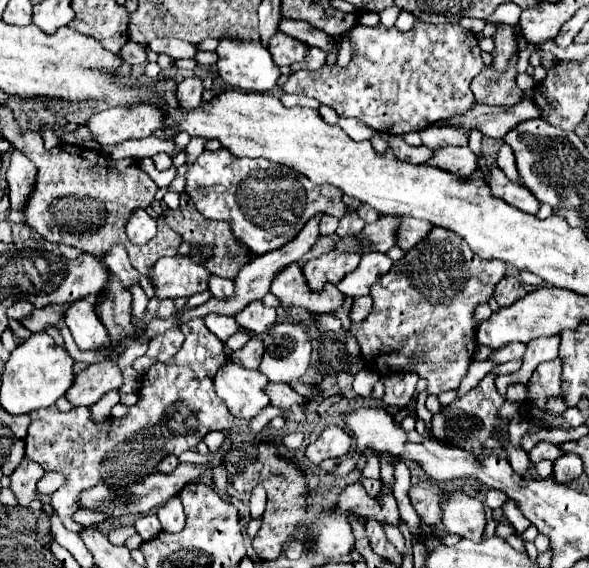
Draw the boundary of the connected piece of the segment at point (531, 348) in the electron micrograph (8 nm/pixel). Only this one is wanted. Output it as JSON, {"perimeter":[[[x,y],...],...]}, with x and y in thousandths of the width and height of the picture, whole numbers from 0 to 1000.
{"perimeter":[[[910,595],[896,602],[883,651],[873,658],[847,660],[842,665],[840,680],[846,692],[857,701],[857,688],[866,676],[893,676],[913,641],[927,634],[941,634],[947,627],[947,609],[951,609],[951,595]]]}

